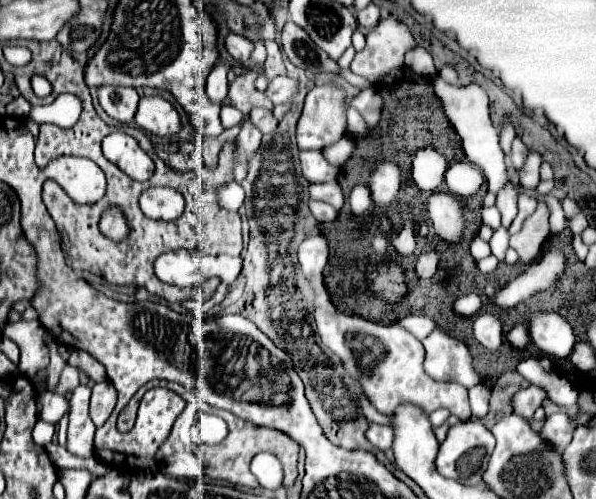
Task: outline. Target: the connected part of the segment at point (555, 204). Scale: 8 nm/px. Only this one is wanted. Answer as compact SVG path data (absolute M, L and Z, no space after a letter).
M538 195L538 201L545 201L551 209L551 235L559 235L567 229L567 219L565 219L565 213L561 209L561 203L559 199L555 197L549 197L549 195Z

